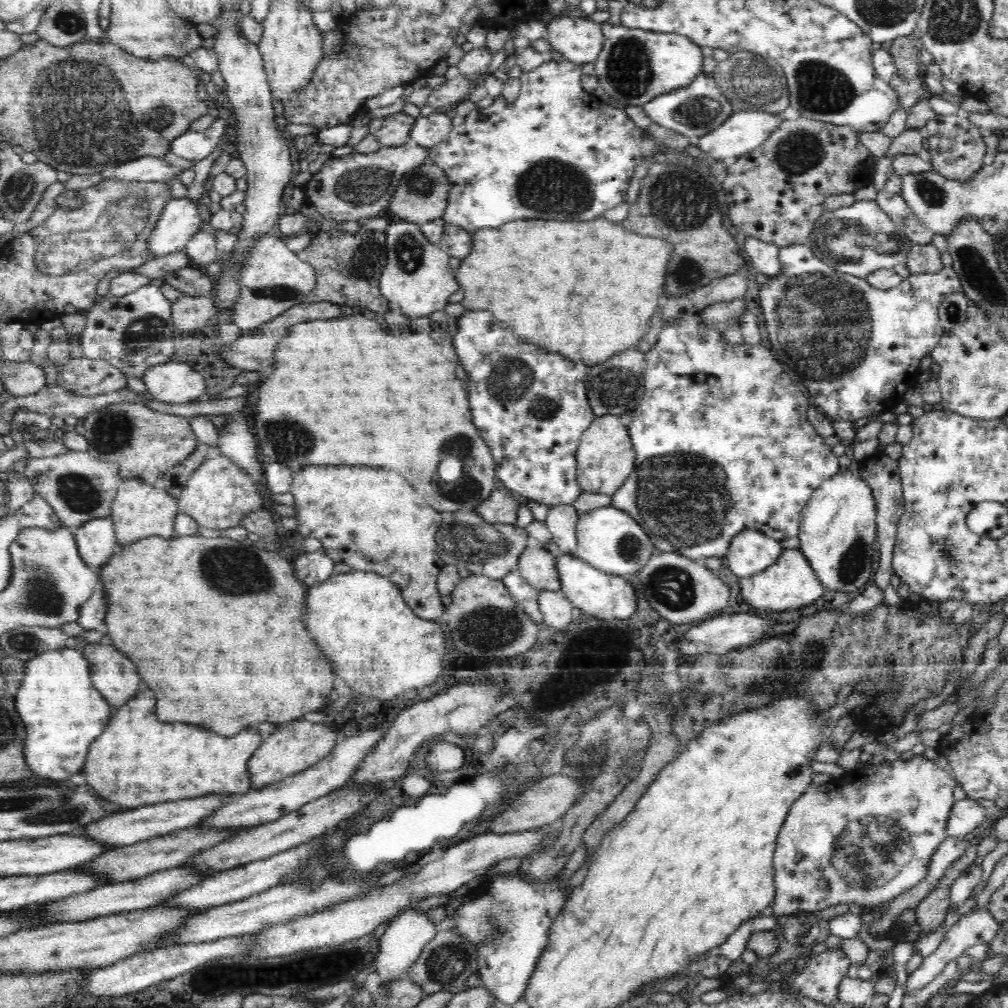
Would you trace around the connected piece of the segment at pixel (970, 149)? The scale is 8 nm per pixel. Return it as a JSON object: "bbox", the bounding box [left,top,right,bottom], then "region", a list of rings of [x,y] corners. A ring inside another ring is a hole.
{"bbox":[924,113,986,182],"region":[[[963,113],[943,115],[937,114],[932,120],[924,125],[924,130],[928,134],[929,154],[933,170],[941,174],[948,180],[966,182],[974,178],[983,166],[984,154],[986,154],[986,144],[980,135],[979,129]]]}

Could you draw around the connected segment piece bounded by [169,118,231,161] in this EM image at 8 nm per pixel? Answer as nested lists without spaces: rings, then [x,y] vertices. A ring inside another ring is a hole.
[[[217,118],[204,132],[188,129],[171,142],[169,152],[186,160],[202,160],[210,156],[230,125],[231,122]]]

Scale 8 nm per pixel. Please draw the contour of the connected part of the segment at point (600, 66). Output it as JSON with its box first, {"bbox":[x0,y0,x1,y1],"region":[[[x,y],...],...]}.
{"bbox":[593,22,702,107],"region":[[[601,22],[604,44],[593,62],[596,78],[606,94],[624,106],[640,107],[674,89],[688,86],[702,71],[701,47],[678,33],[652,32]]]}

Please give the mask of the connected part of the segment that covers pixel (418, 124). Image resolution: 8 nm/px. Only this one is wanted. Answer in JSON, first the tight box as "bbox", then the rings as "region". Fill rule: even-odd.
{"bbox":[409,113,452,148],"region":[[[432,113],[415,120],[409,132],[409,143],[431,148],[446,140],[452,128],[451,118],[445,113]]]}

